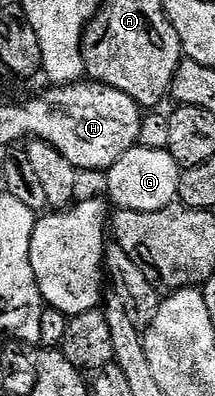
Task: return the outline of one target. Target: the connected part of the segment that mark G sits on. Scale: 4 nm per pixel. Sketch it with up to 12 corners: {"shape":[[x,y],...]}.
{"shape":[[139,144],[107,167],[116,210],[164,210],[182,167]]}

